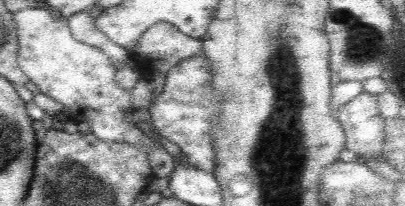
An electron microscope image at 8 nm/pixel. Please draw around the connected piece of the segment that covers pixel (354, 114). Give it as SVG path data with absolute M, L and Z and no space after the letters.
M364 91L337 111L336 118L345 132L344 146L338 160L362 162L365 158L379 156L384 142L385 118L380 116L376 95Z

